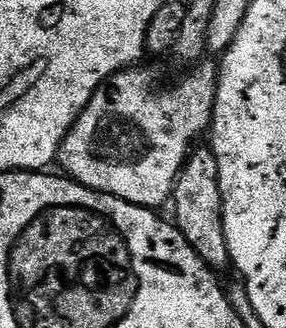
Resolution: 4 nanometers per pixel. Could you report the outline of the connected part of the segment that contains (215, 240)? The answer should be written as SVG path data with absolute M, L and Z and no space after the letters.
M198 145L191 150L181 173L178 174L178 180L174 182L173 207L176 226L188 241L190 248L206 262L207 267L221 273L230 263L230 254L228 253L228 241L224 237L218 166L213 150L209 146Z

